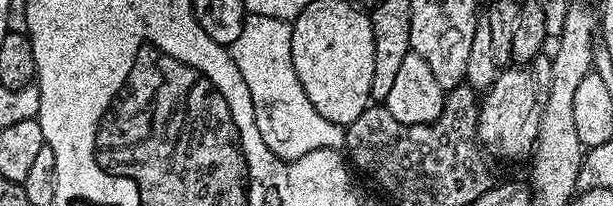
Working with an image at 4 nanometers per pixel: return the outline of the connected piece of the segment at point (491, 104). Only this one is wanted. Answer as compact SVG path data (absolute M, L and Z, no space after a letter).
M546 56L533 58L531 62L511 64L499 73L495 82L485 91L486 99L483 102L481 99L478 106L476 127L478 144L491 159L507 158L510 162L518 162L521 158L526 160L533 155L534 146L538 142L542 106L548 104L548 88L552 88L552 64L550 58Z

